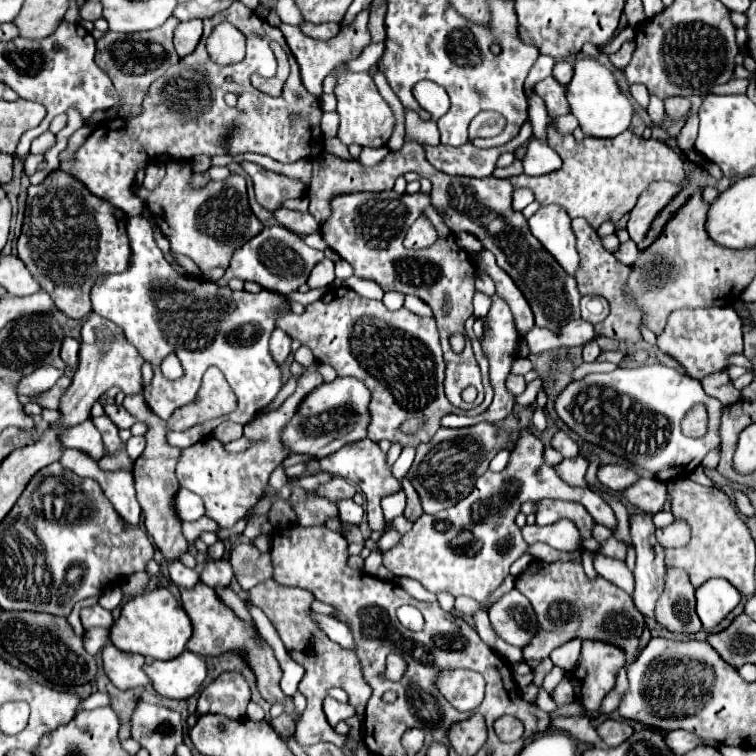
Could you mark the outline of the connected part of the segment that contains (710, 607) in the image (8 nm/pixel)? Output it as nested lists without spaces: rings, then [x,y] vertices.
[[[723,578],[707,580],[697,588],[697,616],[705,630],[713,630],[737,604],[741,602],[739,590]]]

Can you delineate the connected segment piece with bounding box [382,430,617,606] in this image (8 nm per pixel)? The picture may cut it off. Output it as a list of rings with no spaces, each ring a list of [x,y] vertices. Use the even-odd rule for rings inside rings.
[[[525,430],[517,446],[511,450],[511,462],[503,472],[485,472],[477,480],[473,492],[457,506],[437,514],[423,514],[395,548],[382,552],[383,564],[393,576],[415,578],[431,592],[447,590],[453,596],[465,594],[475,598],[479,604],[491,606],[491,592],[495,592],[509,576],[509,566],[529,550],[515,524],[515,516],[521,512],[523,502],[543,498],[583,504],[595,522],[607,528],[617,526],[613,510],[595,492],[571,486],[559,478],[555,468],[543,458],[543,442]]]

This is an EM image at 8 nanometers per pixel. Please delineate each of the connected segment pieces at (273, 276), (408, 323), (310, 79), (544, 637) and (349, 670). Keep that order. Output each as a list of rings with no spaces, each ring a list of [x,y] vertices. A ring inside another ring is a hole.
[[[267,226],[255,238],[245,242],[239,250],[235,250],[235,256],[231,258],[231,264],[225,272],[225,278],[241,278],[241,280],[257,282],[269,292],[289,296],[307,280],[311,268],[323,258],[325,258],[323,252],[309,248],[299,234],[283,226]]]
[[[339,286],[305,306],[303,314],[281,308],[277,312],[277,326],[309,346],[317,362],[331,364],[337,376],[355,376],[367,384],[373,394],[369,404],[369,438],[373,442],[387,438],[403,446],[421,444],[433,438],[441,416],[463,412],[451,406],[443,392],[445,364],[433,318],[419,318],[405,308],[389,312],[379,300],[361,298],[353,290]],[[411,416],[423,416],[423,428],[419,428],[415,436],[403,436],[399,424]]]
[[[363,10],[357,14],[355,22],[351,28],[347,30],[341,30],[335,38],[327,40],[327,42],[319,42],[315,38],[309,38],[301,32],[301,28],[295,28],[295,26],[287,26],[287,24],[281,24],[279,26],[281,32],[285,34],[287,38],[287,44],[299,64],[299,70],[301,70],[301,82],[303,86],[307,88],[309,94],[313,96],[321,96],[323,94],[323,80],[325,76],[343,60],[353,60],[357,56],[361,56],[361,52],[371,44],[371,32],[369,32],[369,10]]]
[[[533,560],[521,576],[515,580],[515,588],[529,598],[533,610],[539,618],[539,634],[523,648],[525,660],[543,660],[561,644],[581,638],[581,640],[599,640],[613,644],[625,652],[627,658],[635,656],[639,650],[639,640],[645,628],[643,614],[635,608],[631,596],[597,576],[593,580],[583,572],[581,562],[543,562]]]
[[[273,578],[265,580],[263,584],[257,584],[249,590],[249,602],[259,606],[267,614],[267,618],[277,628],[289,656],[305,668],[305,676],[299,684],[299,692],[307,698],[307,708],[305,708],[303,716],[297,720],[297,730],[295,730],[297,740],[303,742],[303,746],[311,746],[317,742],[333,742],[335,746],[341,748],[345,744],[345,738],[339,736],[329,726],[329,722],[323,714],[323,708],[321,708],[325,692],[333,686],[339,686],[349,694],[349,704],[357,706],[357,704],[367,704],[367,700],[371,696],[371,686],[363,678],[359,658],[353,652],[343,650],[339,644],[331,642],[327,638],[327,634],[321,630],[321,626],[309,616],[313,600],[315,600],[315,596],[311,596],[311,592],[307,592],[303,588],[281,586]]]

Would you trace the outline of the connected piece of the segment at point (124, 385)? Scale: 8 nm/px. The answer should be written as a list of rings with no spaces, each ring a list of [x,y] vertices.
[[[91,312],[82,326],[80,341],[79,368],[73,376],[71,386],[67,388],[67,392],[61,398],[59,410],[61,410],[63,418],[57,424],[63,424],[63,426],[81,424],[83,420],[87,420],[91,414],[91,406],[99,400],[99,396],[103,392],[107,392],[113,386],[119,386],[125,394],[135,394],[143,388],[141,386],[141,366],[145,360],[139,356],[135,346],[131,346],[127,342],[125,332],[119,326],[115,326],[107,318],[101,318],[95,312]]]

